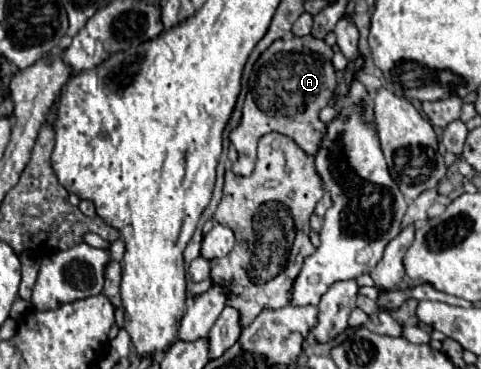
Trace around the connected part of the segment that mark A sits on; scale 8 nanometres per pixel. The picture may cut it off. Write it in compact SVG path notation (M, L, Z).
M313 35L279 39L265 49L253 65L255 81L249 87L243 103L243 117L239 125L229 133L229 141L235 145L239 159L233 163L237 175L249 175L255 167L257 141L261 135L277 131L291 135L293 141L309 155L315 155L323 133L327 133L325 123L319 119L319 111L331 101L337 87L337 75L333 69L331 47Z

